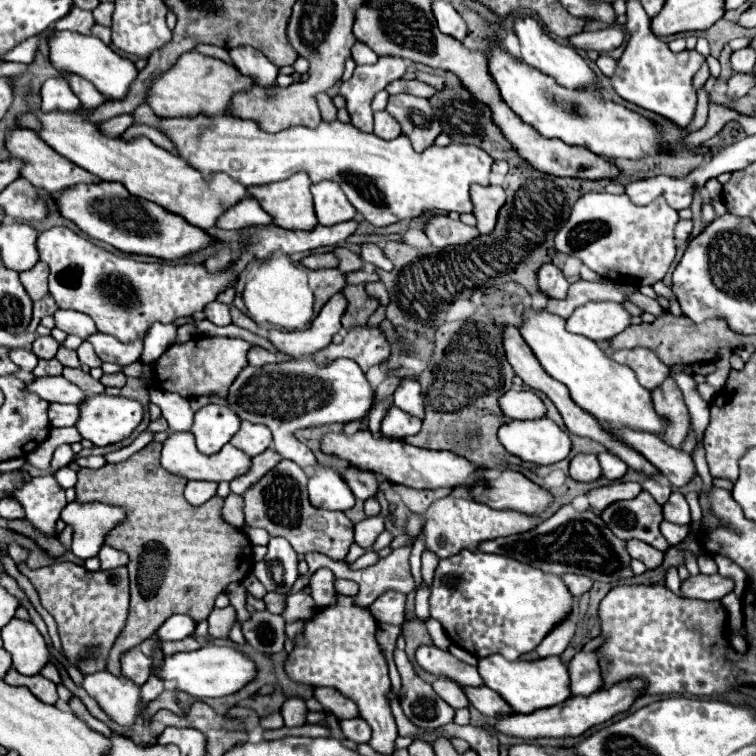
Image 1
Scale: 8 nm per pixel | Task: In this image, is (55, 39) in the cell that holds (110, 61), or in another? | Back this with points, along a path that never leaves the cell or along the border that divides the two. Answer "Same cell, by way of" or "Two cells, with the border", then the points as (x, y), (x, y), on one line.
Same cell, by way of (83, 50)

